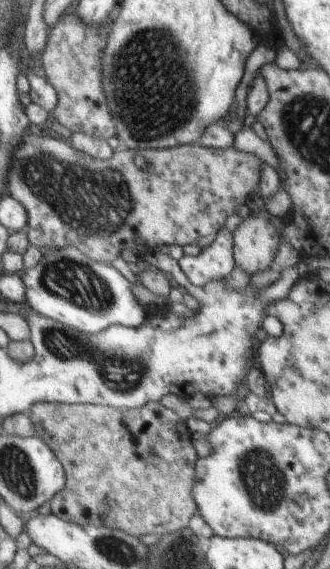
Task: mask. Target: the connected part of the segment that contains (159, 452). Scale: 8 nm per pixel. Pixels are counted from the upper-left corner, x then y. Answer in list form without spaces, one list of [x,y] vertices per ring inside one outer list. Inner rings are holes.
[[[39,401],[28,410],[37,436],[51,447],[57,459],[65,467],[66,489],[57,493],[50,501],[53,515],[77,525],[96,524],[118,528],[134,536],[171,535],[172,531],[183,531],[189,527],[189,519],[196,514],[194,500],[195,485],[195,440],[187,423],[167,409],[163,403],[147,403],[138,410],[107,408],[100,403],[51,403]],[[163,515],[167,515],[167,533],[163,533]]]

